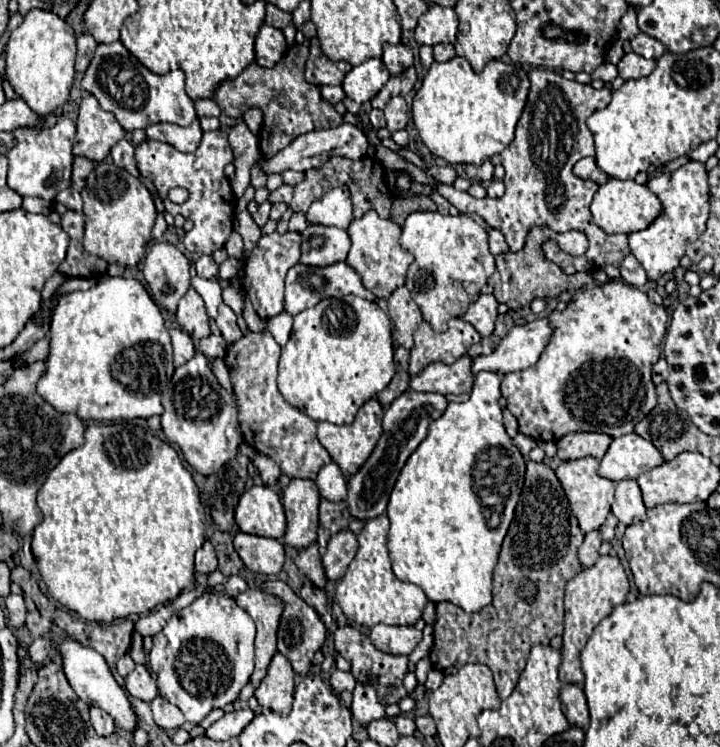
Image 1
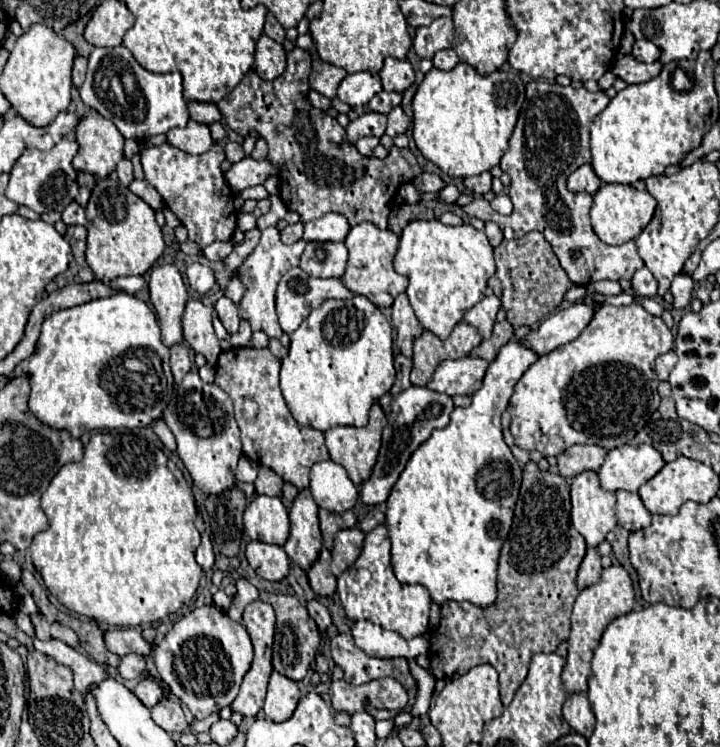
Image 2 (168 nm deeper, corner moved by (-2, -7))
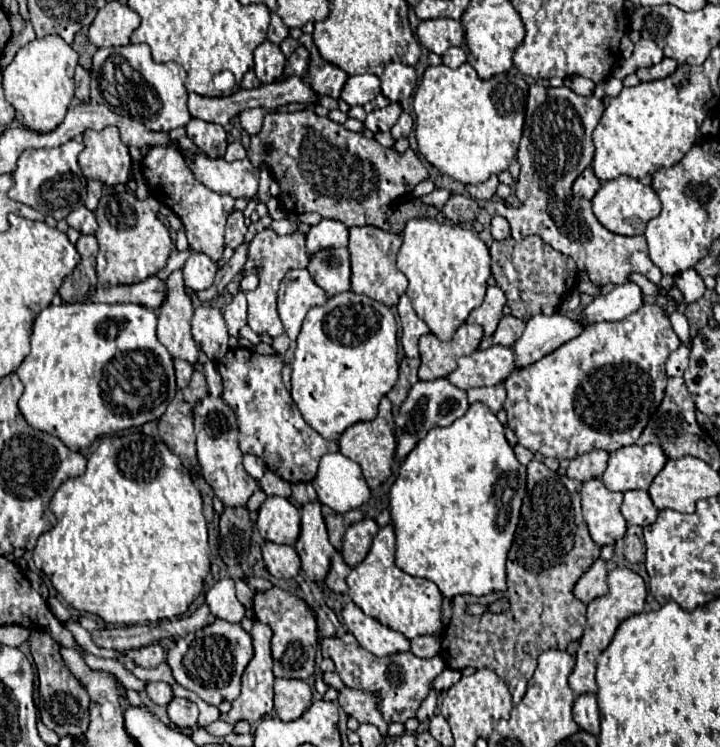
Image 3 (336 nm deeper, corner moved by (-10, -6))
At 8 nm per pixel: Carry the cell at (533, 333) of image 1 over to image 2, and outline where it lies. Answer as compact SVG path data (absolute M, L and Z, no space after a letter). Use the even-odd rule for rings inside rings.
M577 302L571 306L573 308L559 310L557 314L543 320L537 328L533 328L521 340L521 344L525 348L529 348L531 352L535 352L537 356L543 356L543 354L549 354L551 350L575 340L581 334L581 330L589 324L595 304Z

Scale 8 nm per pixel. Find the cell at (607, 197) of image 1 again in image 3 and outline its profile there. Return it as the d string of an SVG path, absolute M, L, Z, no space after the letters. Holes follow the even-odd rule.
M625 175L601 183L601 187L597 189L591 203L593 203L595 217L603 227L607 227L613 233L629 235L629 237L631 235L643 235L647 223L653 217L657 217L661 211L661 201L655 195L655 191L651 187L643 185L641 181L637 181L633 177L625 177Z

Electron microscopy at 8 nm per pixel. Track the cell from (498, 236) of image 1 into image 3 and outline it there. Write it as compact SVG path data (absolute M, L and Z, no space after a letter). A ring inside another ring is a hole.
M493 215L493 221L491 221L491 235L493 235L493 239L497 239L497 241L507 239L507 237L511 235L511 229L509 229L507 219L503 219L503 217L499 217L499 215Z

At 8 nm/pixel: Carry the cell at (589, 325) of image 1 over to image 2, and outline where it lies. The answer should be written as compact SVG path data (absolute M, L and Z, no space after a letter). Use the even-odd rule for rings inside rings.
M633 302L633 304L629 304L629 306L613 306L613 304L601 304L601 306L597 306L597 308L595 308L595 314L593 314L593 318L591 318L591 322L587 324L587 328L585 328L573 342L567 342L567 344L555 348L553 352L549 352L549 354L537 358L537 362L531 364L531 366L527 368L527 372L521 376L521 380L517 382L515 392L513 392L513 396L511 396L511 402L509 402L509 408L507 408L507 410L511 412L511 428L509 428L509 430L511 430L511 434L515 436L515 444L517 444L519 448L523 448L523 450L529 450L529 452L531 452L531 450L539 450L539 452L543 452L545 456L559 456L561 452L565 452L569 446L575 446L575 444L599 444L599 446L603 446L605 450L613 450L613 448L617 448L617 446L629 444L629 442L633 440L633 436L645 426L647 418L651 418L651 414L659 408L659 394L657 394L657 384L659 384L659 380L657 380L657 376L655 376L653 366L655 366L655 360L657 360L661 354L669 352L671 348L673 348L673 334L671 334L671 330L667 328L667 324L665 324L661 318L649 314L639 302Z

